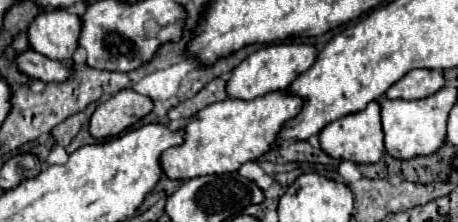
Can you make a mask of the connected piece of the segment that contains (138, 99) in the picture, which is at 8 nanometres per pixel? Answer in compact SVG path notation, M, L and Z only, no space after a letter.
M121 90L111 100L97 106L91 116L91 136L113 138L137 124L153 110L153 100L135 90Z

